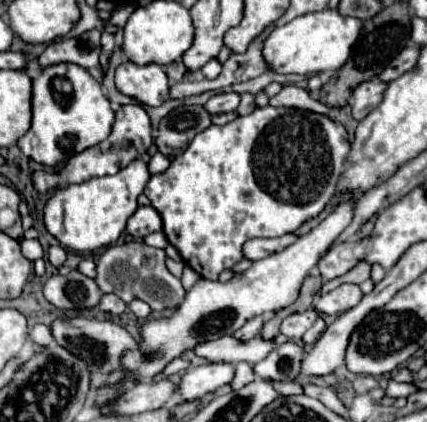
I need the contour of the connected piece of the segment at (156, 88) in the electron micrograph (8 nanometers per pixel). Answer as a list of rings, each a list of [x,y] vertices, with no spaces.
[[[126,61],[116,69],[116,89],[142,105],[158,107],[168,97],[168,77],[160,65],[140,67]]]

